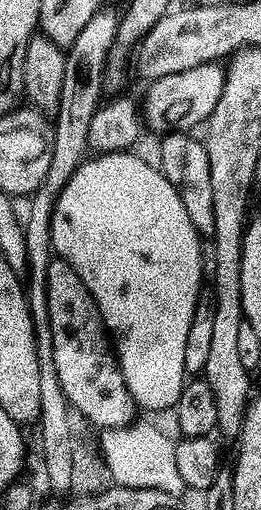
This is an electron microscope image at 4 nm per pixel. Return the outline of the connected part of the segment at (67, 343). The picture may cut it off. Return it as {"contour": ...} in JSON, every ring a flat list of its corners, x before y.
{"contour":[[55,260,48,268,47,280,48,312,55,341,55,358,57,376,60,377,61,388,72,407,77,408,95,426,103,426,104,431,126,430,136,421,137,407,135,398,123,378,120,360,116,351,107,343,108,331,105,329,99,306,91,294,89,287,83,283,83,277,71,267,70,262]]}

